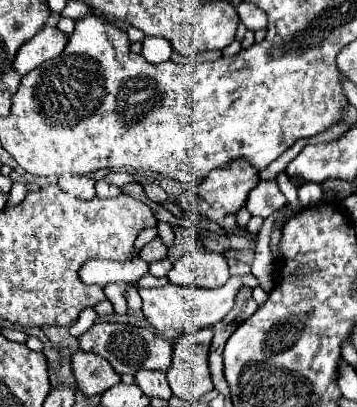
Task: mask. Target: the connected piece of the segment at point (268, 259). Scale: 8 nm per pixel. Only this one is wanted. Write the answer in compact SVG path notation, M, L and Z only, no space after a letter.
M279 212L273 214L269 220L265 220L265 224L259 232L259 240L257 240L257 248L255 248L255 260L251 264L251 272L259 278L259 286L265 292L273 290L275 278L277 278L277 270L275 270L273 256L271 256L271 250L269 250L269 234L271 234L271 228L273 228L277 216L279 216Z

